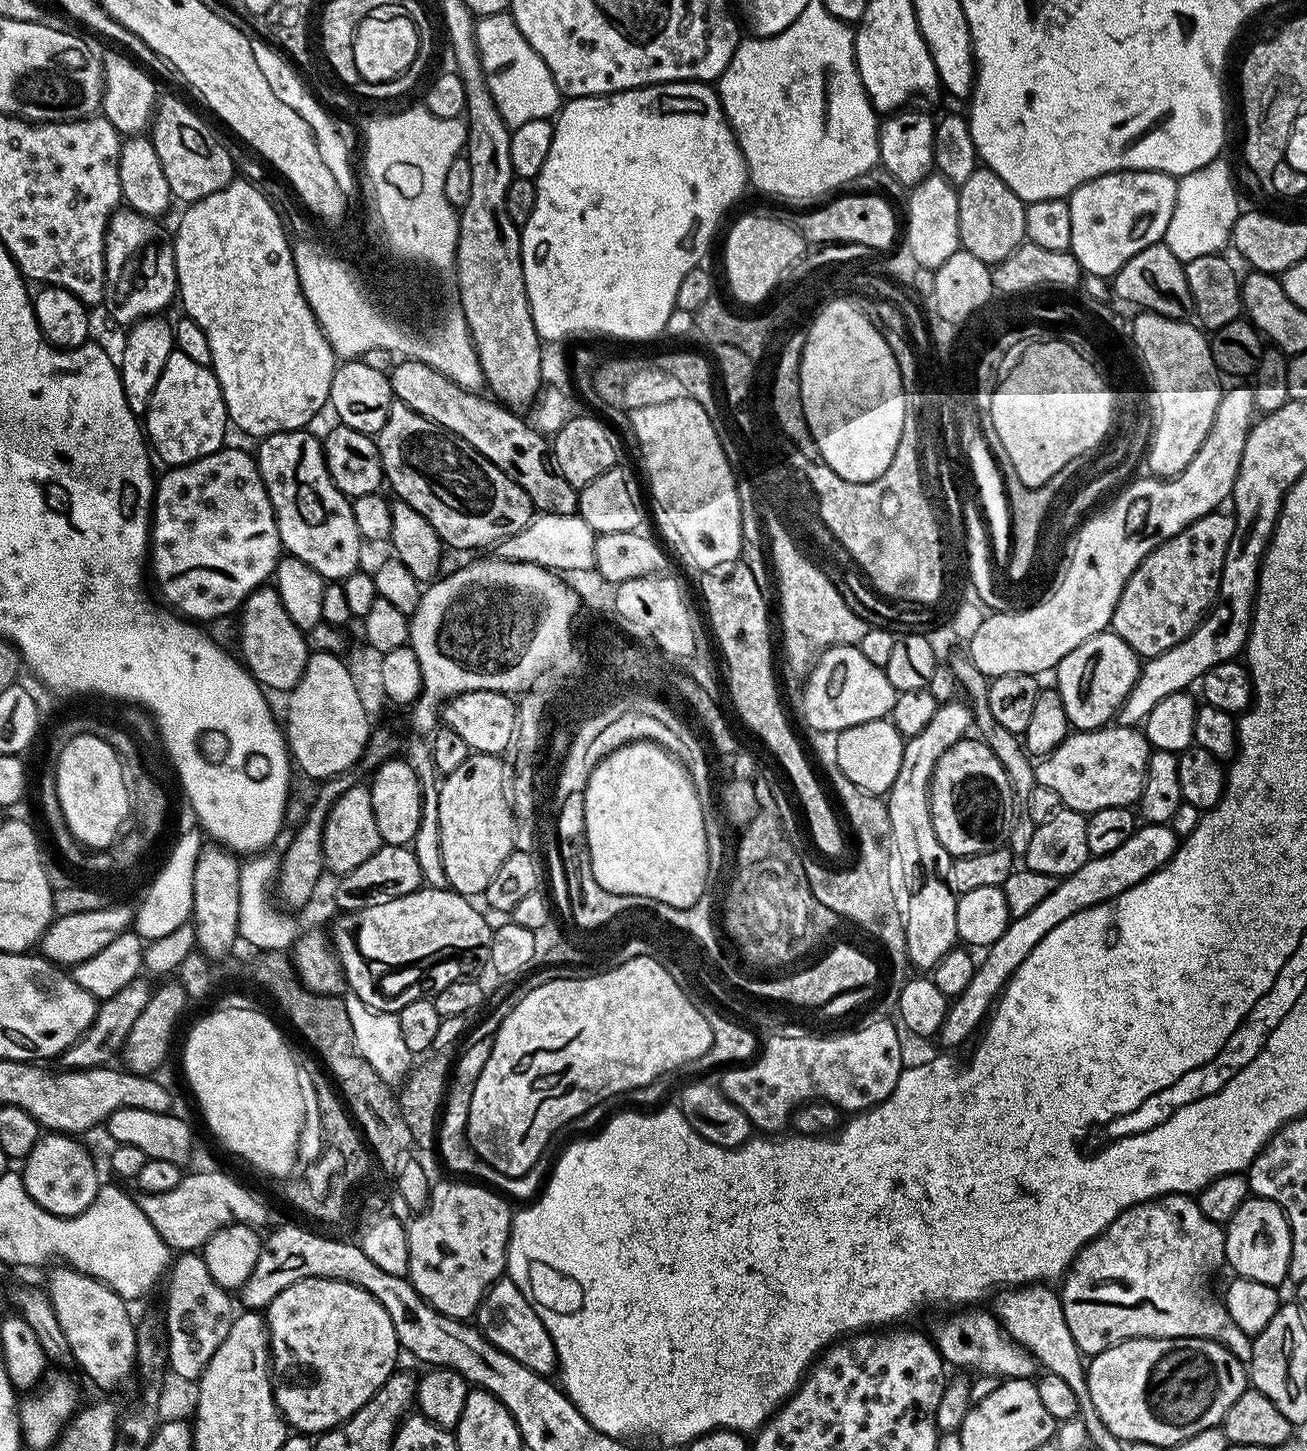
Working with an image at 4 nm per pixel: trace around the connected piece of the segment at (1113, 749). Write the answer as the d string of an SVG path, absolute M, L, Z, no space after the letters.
M1123 726L1094 728L1091 732L1073 731L1059 746L1043 757L1035 765L1036 783L1042 789L1053 792L1063 807L1073 808L1076 812L1091 814L1103 808L1126 808L1135 805L1142 794L1146 782L1146 766L1150 745L1143 731Z

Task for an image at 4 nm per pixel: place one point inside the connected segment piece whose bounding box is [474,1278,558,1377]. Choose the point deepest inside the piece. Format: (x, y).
(507, 1319)

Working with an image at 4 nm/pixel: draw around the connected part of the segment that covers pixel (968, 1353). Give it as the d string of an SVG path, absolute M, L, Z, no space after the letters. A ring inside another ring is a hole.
M956 1310L936 1328L936 1349L949 1365L973 1368L973 1373L982 1376L999 1376L1004 1380L1032 1380L1037 1375L1038 1365L1030 1352L1016 1343L991 1311Z

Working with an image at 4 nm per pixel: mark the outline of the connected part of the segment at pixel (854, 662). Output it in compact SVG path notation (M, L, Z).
M839 644L827 648L809 669L802 696L806 728L838 733L862 722L885 719L898 695L884 669L867 661L859 645Z

